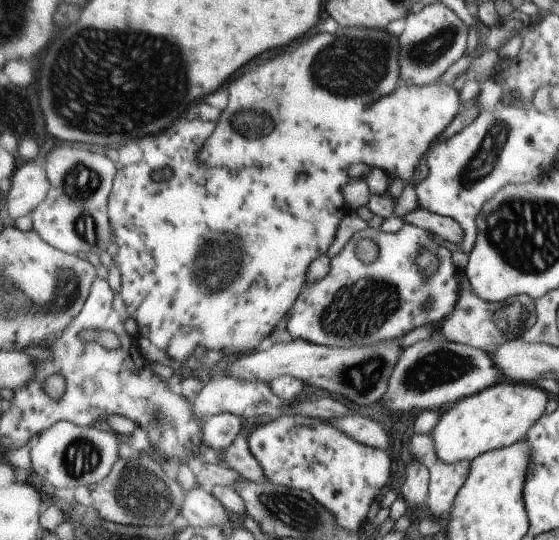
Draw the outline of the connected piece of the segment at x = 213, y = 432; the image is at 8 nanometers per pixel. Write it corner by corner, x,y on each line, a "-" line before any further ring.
234,413
211,416
205,424
205,446
222,454
228,450
244,430
246,420

